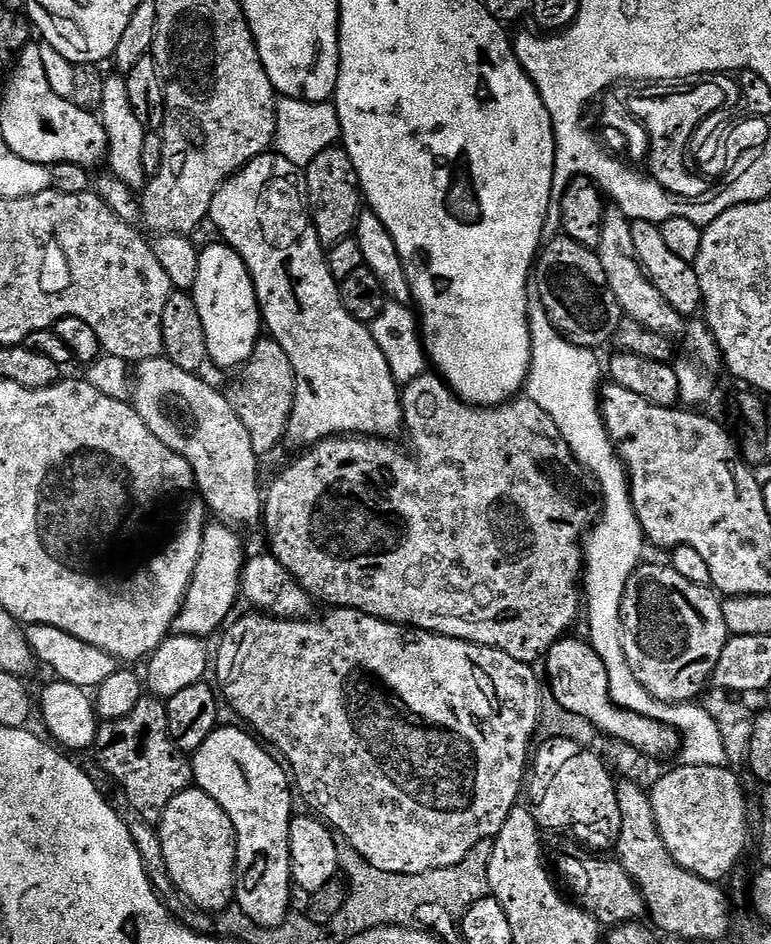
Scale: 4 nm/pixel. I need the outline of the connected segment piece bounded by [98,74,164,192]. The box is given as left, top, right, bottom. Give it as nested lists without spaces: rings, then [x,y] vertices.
[[[120,74],[105,77],[105,93],[98,109],[100,123],[106,130],[108,144],[108,159],[106,161],[109,173],[119,178],[133,192],[141,191],[146,184],[146,171],[155,174],[162,166],[163,135],[159,131],[148,132],[142,122],[135,117],[134,108],[130,105],[129,91],[126,88],[126,78]]]

